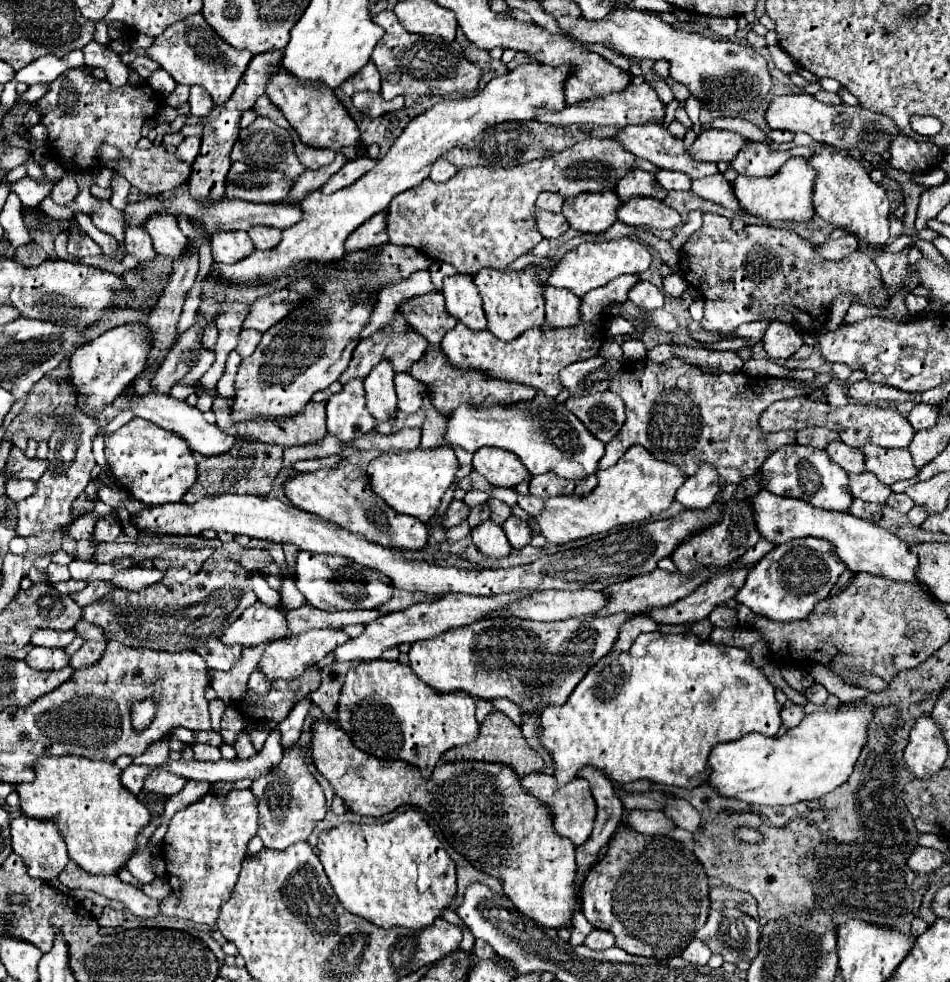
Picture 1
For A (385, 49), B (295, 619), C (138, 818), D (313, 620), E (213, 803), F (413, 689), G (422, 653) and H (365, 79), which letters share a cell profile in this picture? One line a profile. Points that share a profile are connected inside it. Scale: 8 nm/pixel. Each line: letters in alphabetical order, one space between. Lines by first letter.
A
B D
C
E
F
G
H

